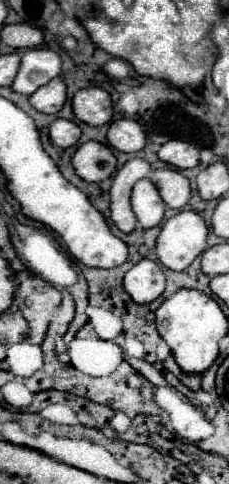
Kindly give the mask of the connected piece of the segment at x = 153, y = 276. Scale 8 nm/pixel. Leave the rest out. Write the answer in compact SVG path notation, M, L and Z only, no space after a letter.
M142 259L124 275L124 289L126 293L140 305L148 305L164 293L166 277L162 269L150 261Z

